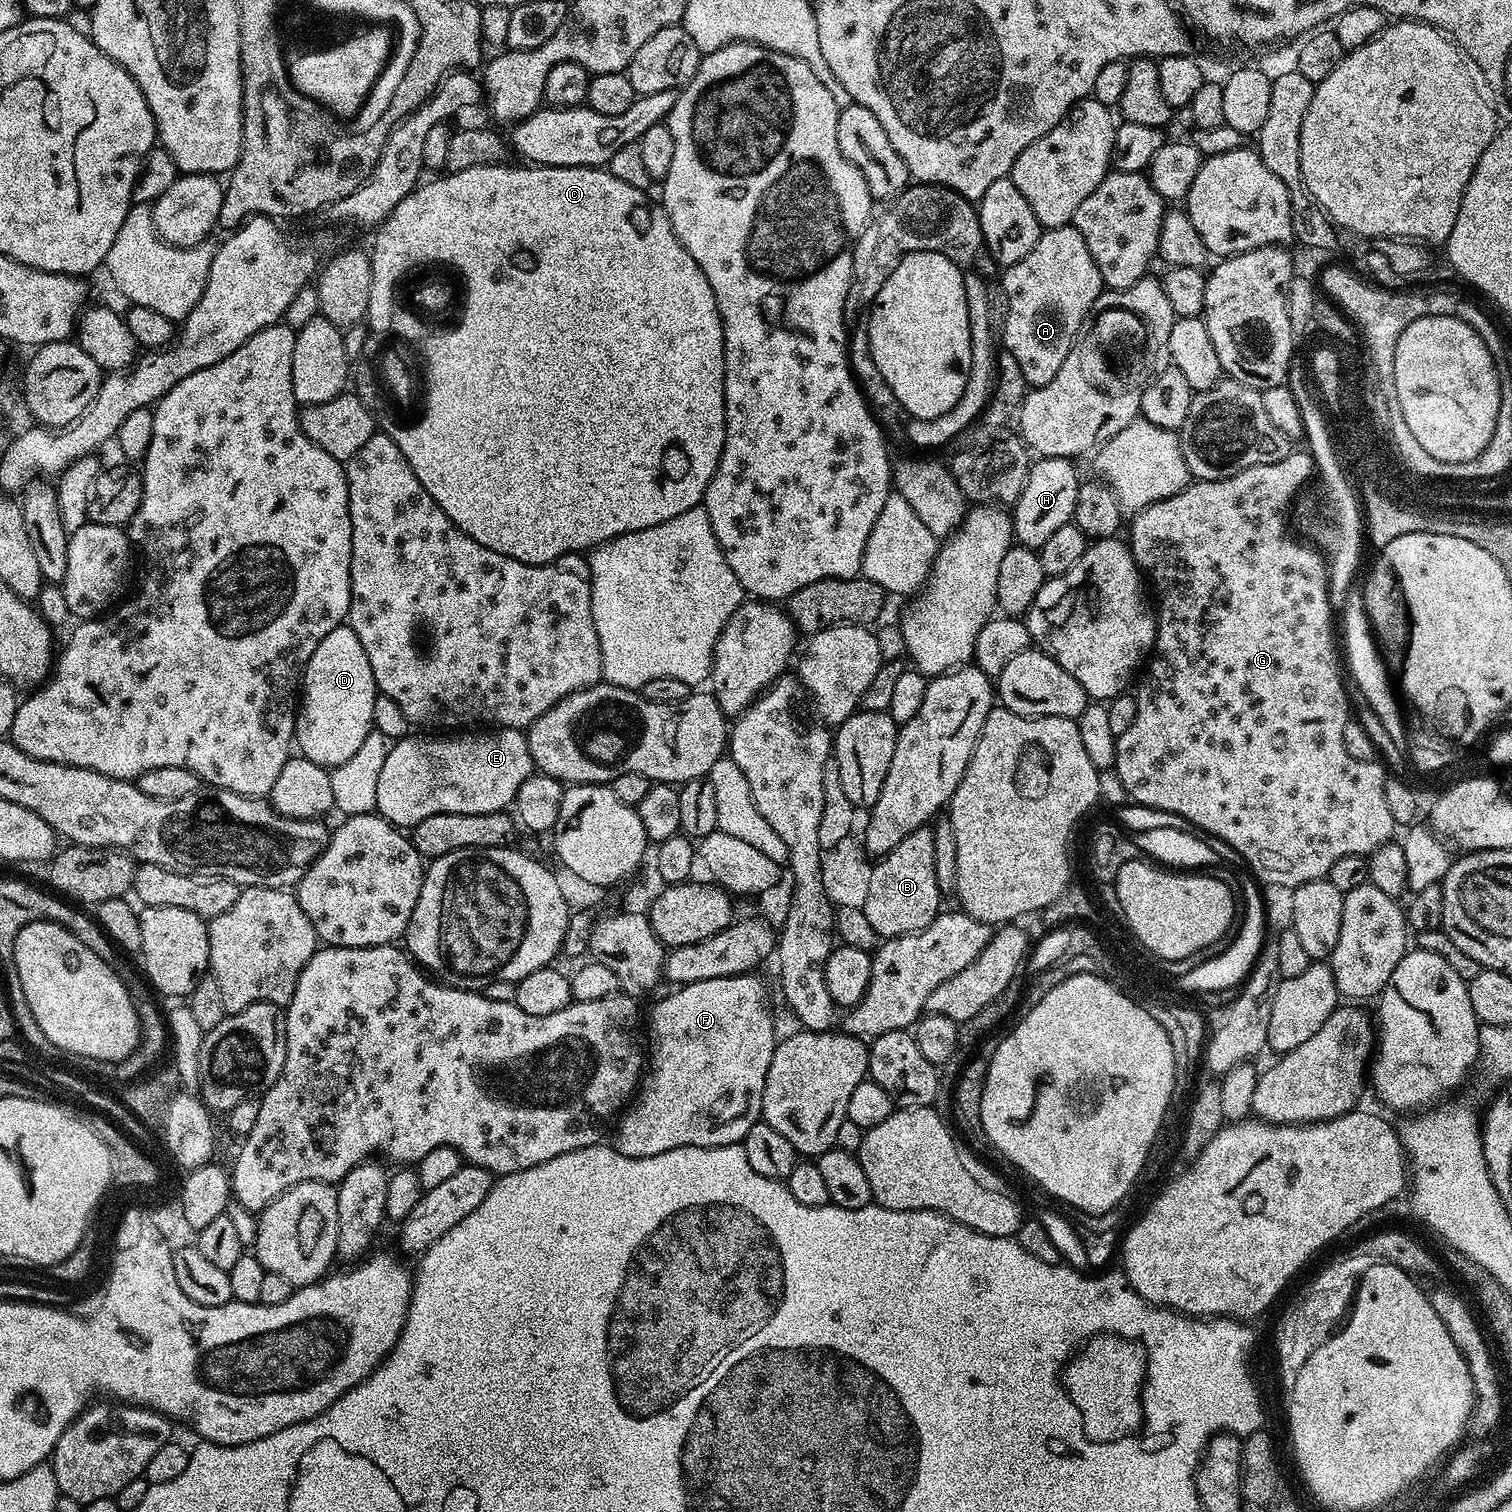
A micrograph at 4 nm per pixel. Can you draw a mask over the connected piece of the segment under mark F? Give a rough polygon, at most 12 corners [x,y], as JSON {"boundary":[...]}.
{"boundary":[[756,974],[672,990],[614,1147],[739,1144],[778,1043]]}

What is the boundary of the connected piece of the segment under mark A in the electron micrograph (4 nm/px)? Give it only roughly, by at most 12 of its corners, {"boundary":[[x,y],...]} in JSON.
{"boundary":[[1071,226],[1007,265],[1002,344],[1040,388],[1100,297]]}

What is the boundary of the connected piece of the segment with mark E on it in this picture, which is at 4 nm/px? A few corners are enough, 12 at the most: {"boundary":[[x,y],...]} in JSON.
{"boundary":[[409,734],[388,750],[377,813],[505,811],[532,775],[527,735]]}

